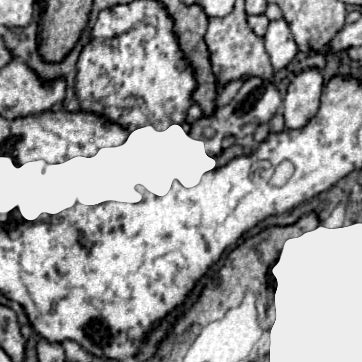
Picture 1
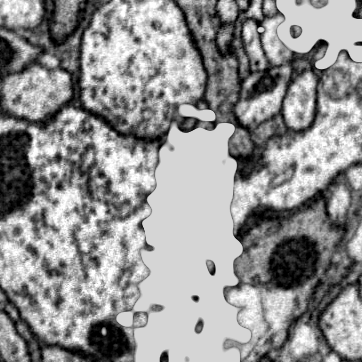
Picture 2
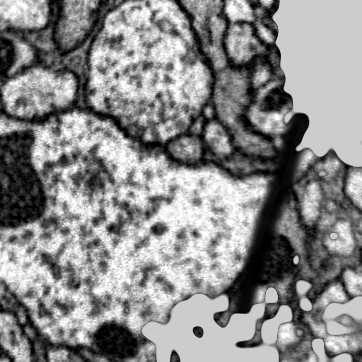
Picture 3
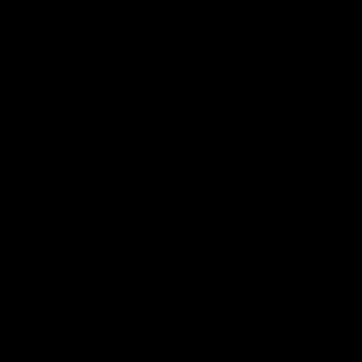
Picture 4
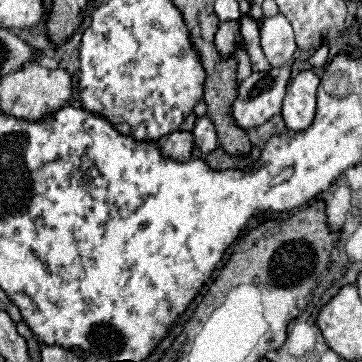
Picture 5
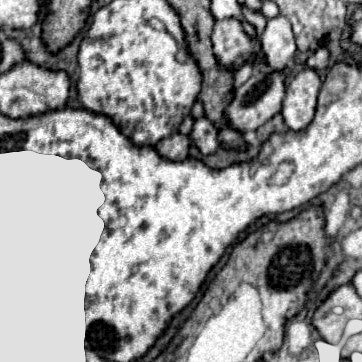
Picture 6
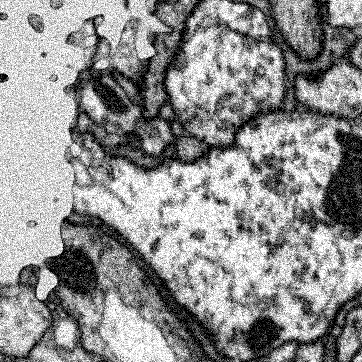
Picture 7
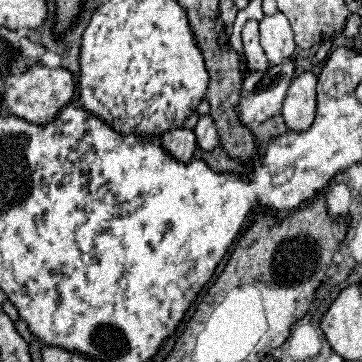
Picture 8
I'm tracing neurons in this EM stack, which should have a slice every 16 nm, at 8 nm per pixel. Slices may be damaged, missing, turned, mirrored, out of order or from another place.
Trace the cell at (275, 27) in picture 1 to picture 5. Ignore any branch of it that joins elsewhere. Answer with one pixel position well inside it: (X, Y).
(278, 40)

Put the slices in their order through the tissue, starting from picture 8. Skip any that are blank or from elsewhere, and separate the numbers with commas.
8, 2, 5, 3, 6, 7, 1

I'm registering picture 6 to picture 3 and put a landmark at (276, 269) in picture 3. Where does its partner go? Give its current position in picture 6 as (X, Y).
(299, 275)

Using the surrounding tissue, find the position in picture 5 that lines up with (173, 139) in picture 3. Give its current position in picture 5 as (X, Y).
(164, 137)

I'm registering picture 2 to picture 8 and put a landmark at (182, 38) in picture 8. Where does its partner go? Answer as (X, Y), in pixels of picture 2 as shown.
(182, 38)

